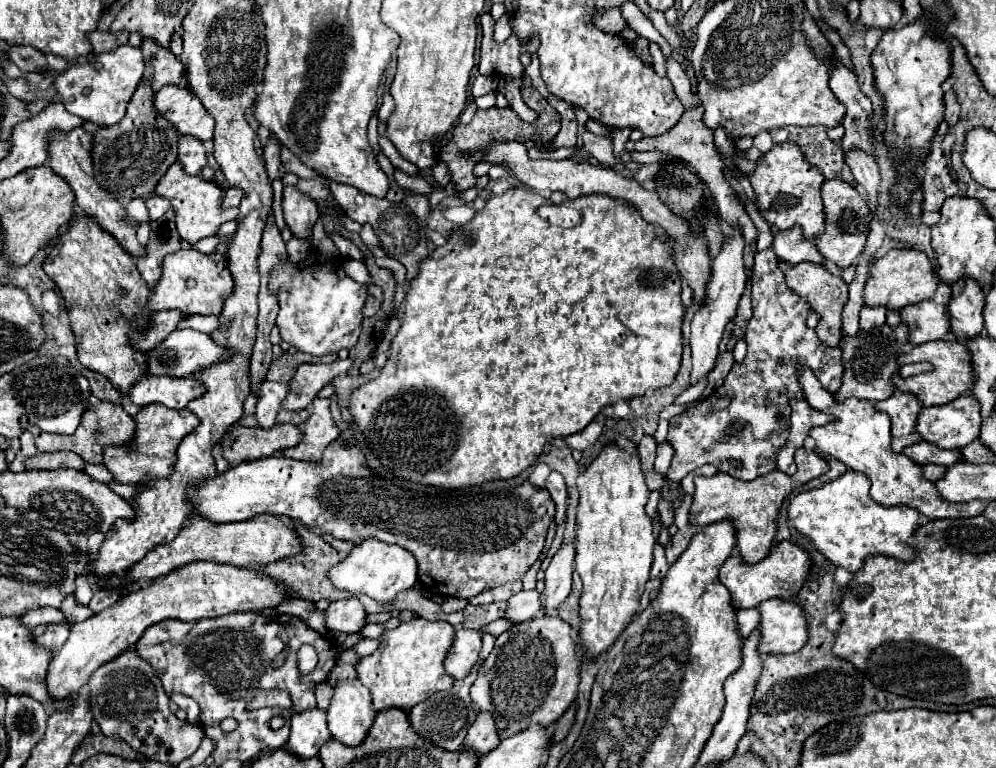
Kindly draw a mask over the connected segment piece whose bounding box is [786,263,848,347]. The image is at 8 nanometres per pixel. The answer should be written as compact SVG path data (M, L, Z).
M800 263L794 265L786 271L786 285L796 293L802 295L808 303L810 309L818 313L820 323L818 323L818 337L826 347L838 347L840 339L842 339L842 307L848 301L848 285L844 283L844 279L840 277L840 293L838 293L838 275L832 275L824 265L812 265L812 263Z

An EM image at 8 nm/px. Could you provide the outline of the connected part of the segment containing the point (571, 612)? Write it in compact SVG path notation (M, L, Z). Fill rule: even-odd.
M574 575L572 579L572 591L568 595L568 599L564 601L564 607L558 609L558 617L568 621L574 631L578 631L578 623L580 623L580 617L578 617L578 597L580 597L580 591L582 591L582 583L580 583L580 577Z

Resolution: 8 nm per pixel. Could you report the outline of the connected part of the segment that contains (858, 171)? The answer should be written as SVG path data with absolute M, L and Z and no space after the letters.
M852 149L846 157L846 163L854 175L854 181L864 185L868 195L870 195L870 209L876 205L876 193L878 193L878 183L880 183L880 175L878 175L878 167L874 163L874 157L864 153L862 149Z

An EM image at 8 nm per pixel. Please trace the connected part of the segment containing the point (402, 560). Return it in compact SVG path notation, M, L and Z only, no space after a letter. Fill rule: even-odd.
M368 539L356 545L344 561L332 567L328 571L328 579L340 591L346 591L352 595L368 595L378 603L392 603L400 591L410 589L416 583L416 571L418 571L418 565L412 553L408 553L398 545L388 545L378 539L372 539L372 541Z

